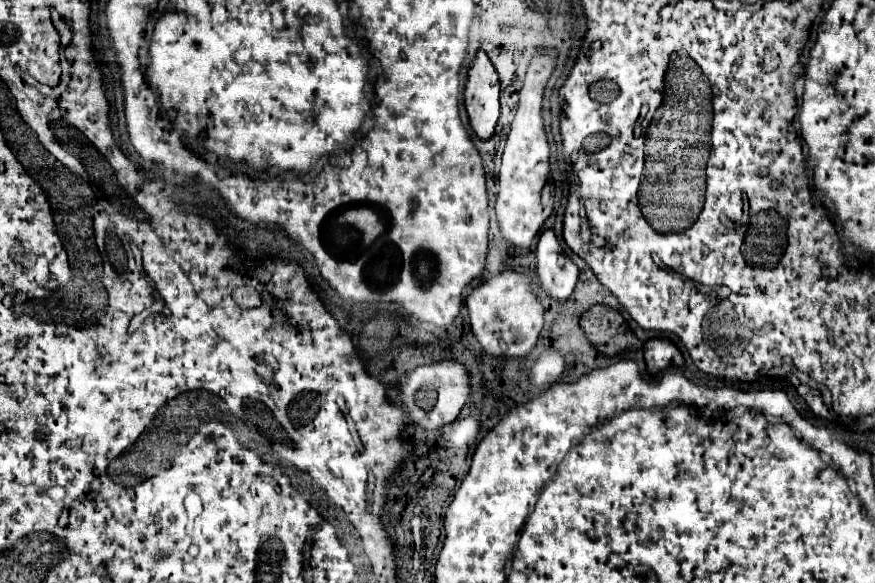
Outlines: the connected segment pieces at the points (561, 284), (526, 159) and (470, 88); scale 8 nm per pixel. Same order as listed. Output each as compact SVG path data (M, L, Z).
M543 230L535 248L537 256L537 286L555 302L565 302L577 284L579 270L559 246L553 230Z
M539 50L527 70L525 76L525 86L521 88L521 100L519 108L515 114L515 120L511 124L511 132L507 136L505 152L503 152L503 164L499 172L499 196L495 202L495 214L497 222L501 228L503 238L517 246L517 248L529 248L533 238L541 232L543 222L549 218L553 212L551 206L541 206L539 196L541 188L547 182L549 176L549 144L547 136L543 130L543 120L541 120L541 100L543 100L543 90L547 86L547 80L555 68L555 58L553 54Z
M483 50L477 52L469 70L465 84L465 108L475 136L479 140L489 140L495 134L499 120L499 78Z

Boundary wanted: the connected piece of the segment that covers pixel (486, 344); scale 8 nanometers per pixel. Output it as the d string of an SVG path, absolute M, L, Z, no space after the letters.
M501 272L485 280L467 296L471 330L481 348L495 358L525 358L537 344L543 328L543 306L535 298L529 278L517 272Z

